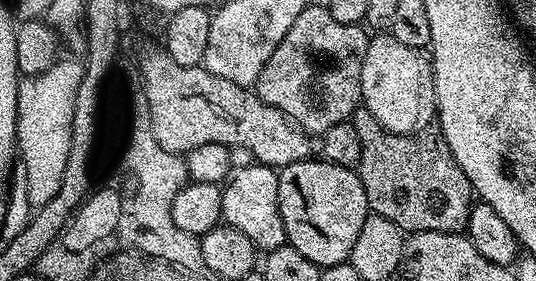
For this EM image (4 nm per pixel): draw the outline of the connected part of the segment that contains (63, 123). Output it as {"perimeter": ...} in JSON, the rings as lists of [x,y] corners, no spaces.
{"perimeter":[[[59,59],[36,75],[21,79],[16,94],[16,148],[18,164],[25,174],[26,198],[33,210],[46,206],[62,190],[66,164],[74,137],[75,99],[85,65],[79,59]]]}

